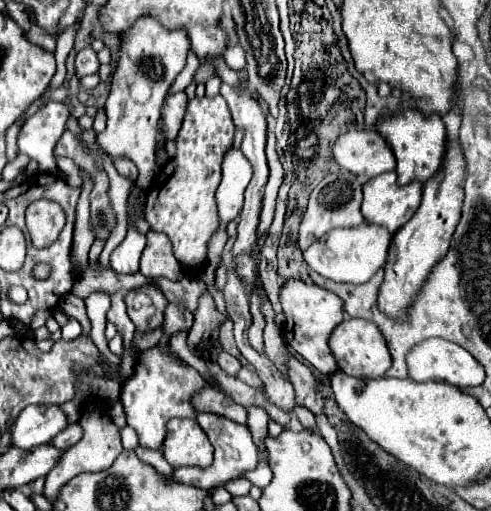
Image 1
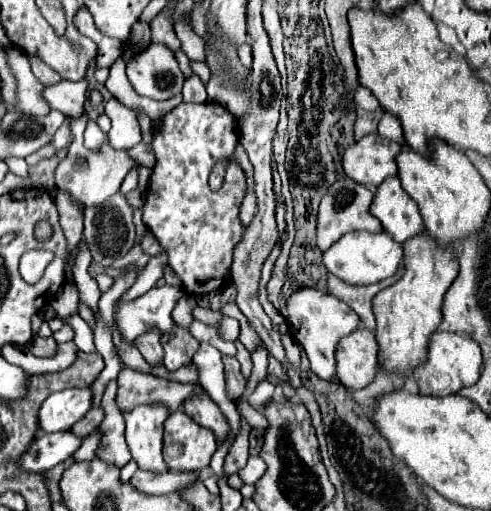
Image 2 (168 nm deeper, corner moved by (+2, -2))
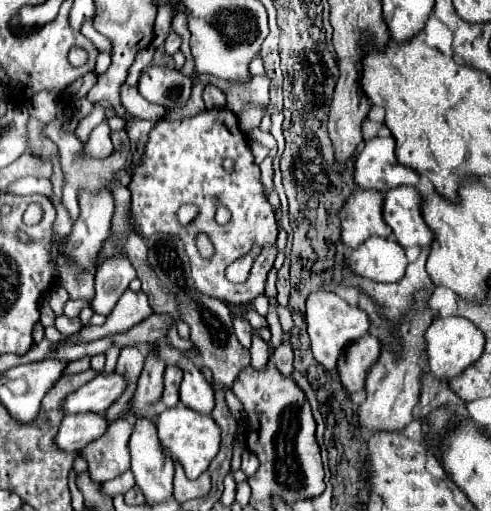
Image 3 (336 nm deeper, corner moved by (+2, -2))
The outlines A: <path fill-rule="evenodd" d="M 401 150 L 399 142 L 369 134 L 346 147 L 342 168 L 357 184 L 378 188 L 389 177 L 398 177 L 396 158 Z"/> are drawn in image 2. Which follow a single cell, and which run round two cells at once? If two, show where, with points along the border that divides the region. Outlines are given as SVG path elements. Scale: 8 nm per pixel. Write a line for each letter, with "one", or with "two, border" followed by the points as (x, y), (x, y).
A: one

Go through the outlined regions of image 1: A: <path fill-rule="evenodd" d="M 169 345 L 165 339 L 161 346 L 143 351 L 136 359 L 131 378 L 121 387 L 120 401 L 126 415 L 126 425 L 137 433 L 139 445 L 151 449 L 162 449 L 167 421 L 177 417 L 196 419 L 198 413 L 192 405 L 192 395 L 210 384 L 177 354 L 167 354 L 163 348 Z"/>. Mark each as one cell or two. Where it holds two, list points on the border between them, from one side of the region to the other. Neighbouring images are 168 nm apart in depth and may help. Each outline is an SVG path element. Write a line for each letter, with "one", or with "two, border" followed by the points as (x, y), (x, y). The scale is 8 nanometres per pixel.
A: one

